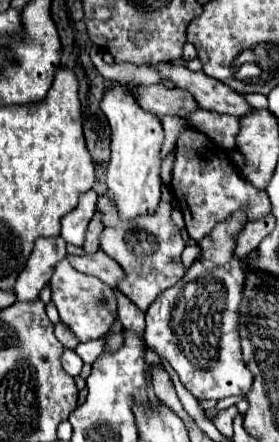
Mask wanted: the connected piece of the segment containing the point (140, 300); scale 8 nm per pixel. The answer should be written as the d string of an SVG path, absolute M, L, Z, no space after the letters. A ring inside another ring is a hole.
M106 194L98 198L96 208L102 214L104 224L100 234L100 248L110 258L114 258L126 274L126 278L118 282L120 292L126 294L140 310L148 310L162 290L174 286L184 276L184 266L180 262L184 240L180 236L180 228L170 218L172 204L160 200L154 214L146 214L142 218L136 216L132 220L122 220L114 202Z

